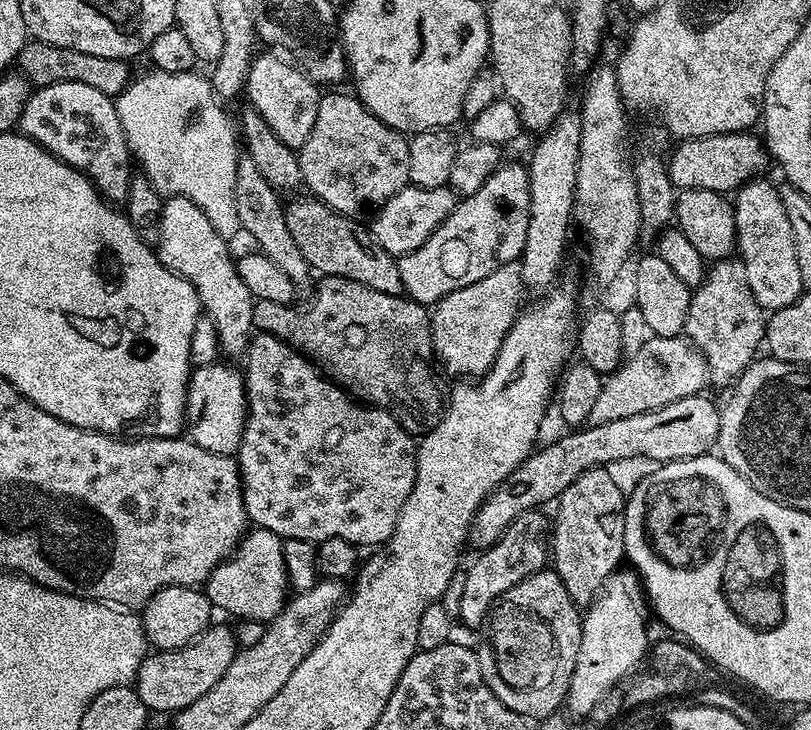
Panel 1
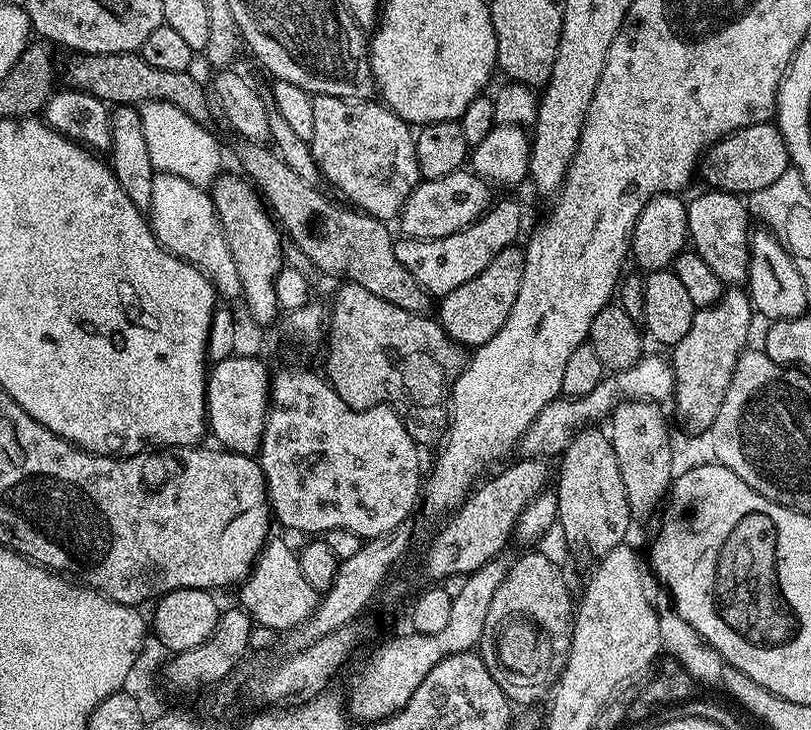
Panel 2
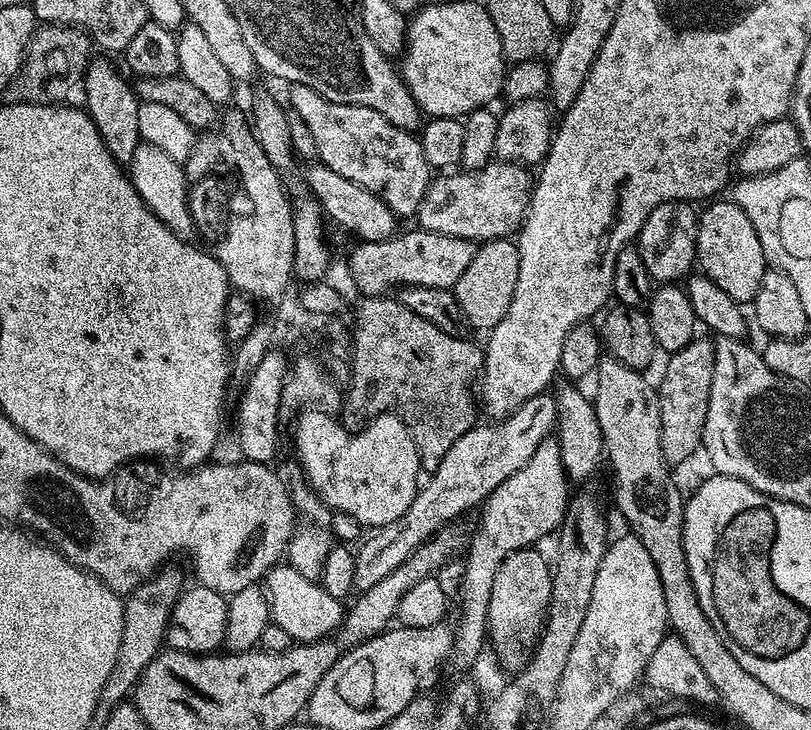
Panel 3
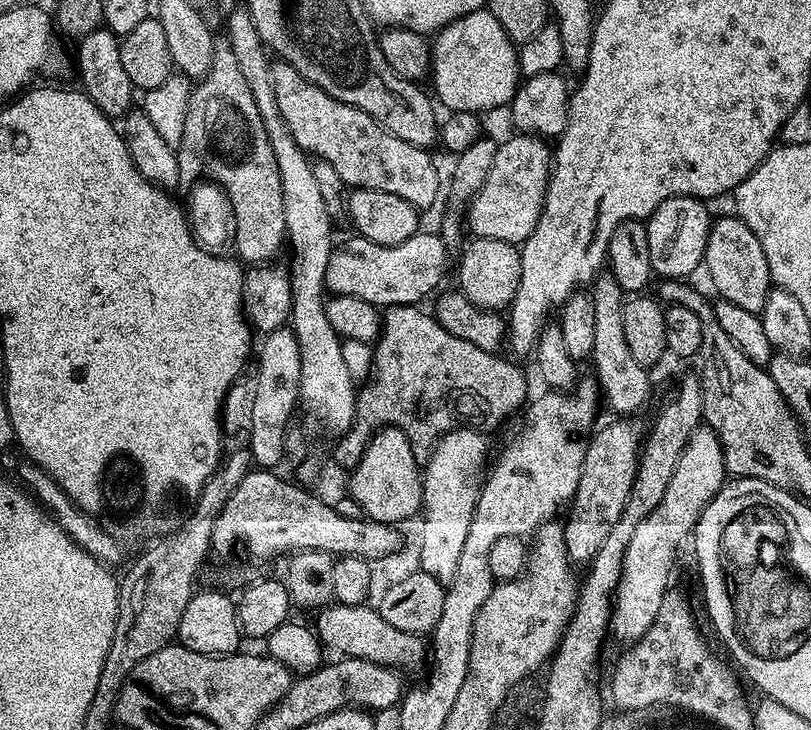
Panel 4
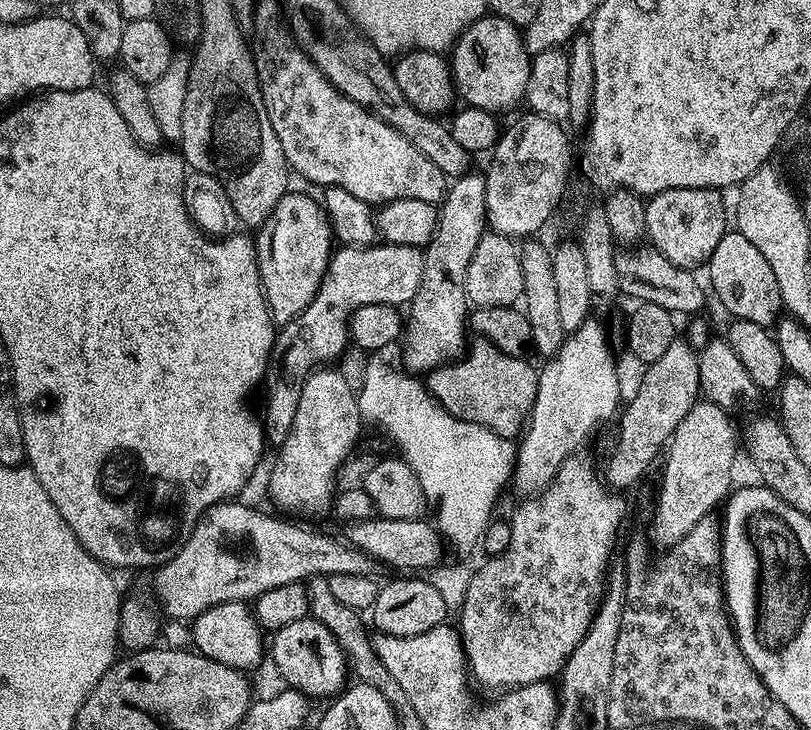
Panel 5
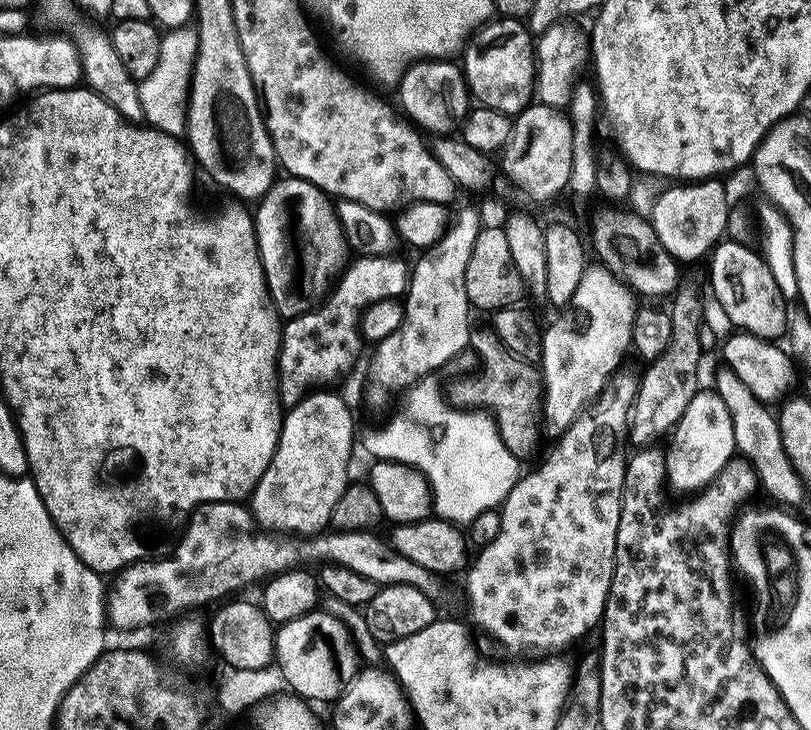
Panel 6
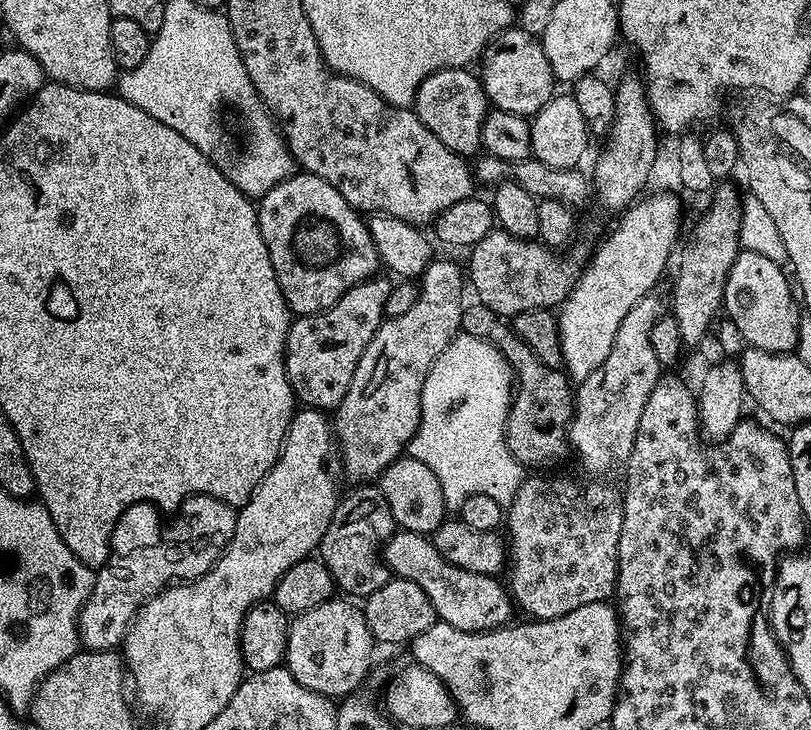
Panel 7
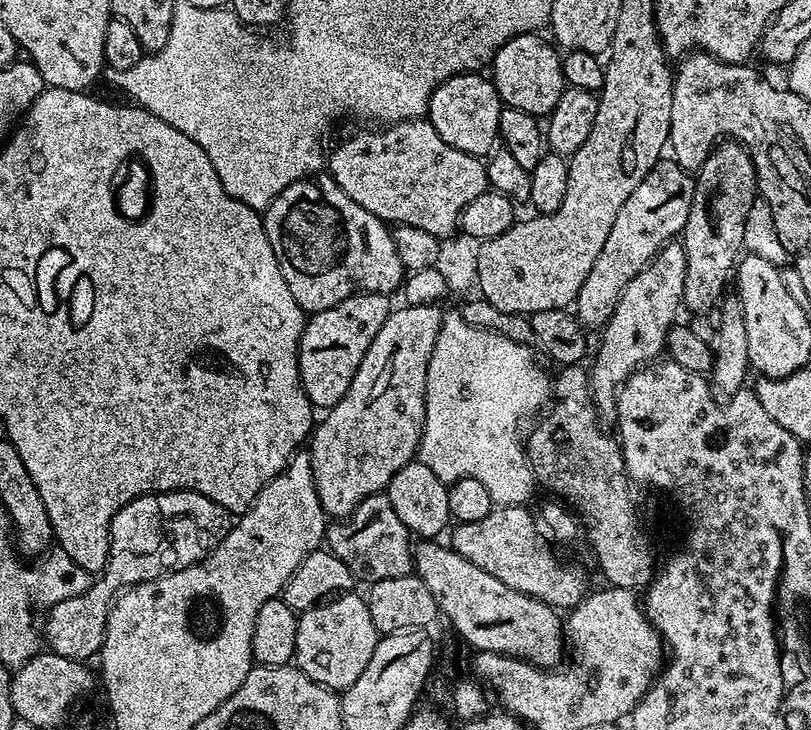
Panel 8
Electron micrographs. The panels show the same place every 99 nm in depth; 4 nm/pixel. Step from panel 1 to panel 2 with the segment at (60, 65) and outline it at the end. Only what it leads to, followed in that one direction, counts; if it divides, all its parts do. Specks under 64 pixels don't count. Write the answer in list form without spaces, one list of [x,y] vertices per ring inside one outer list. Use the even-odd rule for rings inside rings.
[[[77,52],[69,57],[64,64],[64,72],[62,68],[63,83],[69,88],[89,92],[109,106],[122,104],[139,106],[149,104],[152,100],[170,102],[186,114],[190,114],[190,118],[201,122],[207,121],[210,96],[209,93],[208,96],[204,93],[203,86],[192,77],[191,71],[158,70],[134,52],[118,54]]]

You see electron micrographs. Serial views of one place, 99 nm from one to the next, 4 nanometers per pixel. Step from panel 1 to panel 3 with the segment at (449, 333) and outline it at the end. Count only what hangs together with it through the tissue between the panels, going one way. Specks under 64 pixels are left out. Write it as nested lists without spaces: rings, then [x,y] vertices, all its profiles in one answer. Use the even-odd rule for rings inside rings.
[[[511,239],[485,240],[477,247],[470,266],[466,266],[462,278],[454,289],[458,298],[461,317],[476,328],[491,330],[506,318],[510,302],[514,302],[514,290],[518,287],[518,250]]]

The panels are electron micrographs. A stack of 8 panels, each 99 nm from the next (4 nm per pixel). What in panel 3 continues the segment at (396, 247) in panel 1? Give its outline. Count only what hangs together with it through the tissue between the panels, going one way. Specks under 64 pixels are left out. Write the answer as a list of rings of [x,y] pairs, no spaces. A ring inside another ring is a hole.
[[[493,162],[484,168],[471,170],[452,170],[431,181],[422,198],[422,206],[417,210],[415,219],[426,232],[446,234],[450,238],[462,238],[473,242],[502,240],[511,237],[524,223],[528,215],[528,203],[532,197],[534,176],[525,165],[515,162]]]

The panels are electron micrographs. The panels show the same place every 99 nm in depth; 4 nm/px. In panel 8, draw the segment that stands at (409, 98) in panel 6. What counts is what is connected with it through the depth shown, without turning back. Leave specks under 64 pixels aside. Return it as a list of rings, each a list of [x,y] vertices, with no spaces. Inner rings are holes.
[[[479,71],[463,72],[439,84],[439,86],[432,91],[432,97],[428,103],[426,119],[432,123],[434,130],[438,134],[438,138],[442,138],[442,142],[454,146],[454,150],[462,150],[471,156],[484,158],[487,157],[498,144],[502,101],[498,90],[492,85],[491,79],[489,79],[487,75],[480,75],[484,74],[481,74]]]

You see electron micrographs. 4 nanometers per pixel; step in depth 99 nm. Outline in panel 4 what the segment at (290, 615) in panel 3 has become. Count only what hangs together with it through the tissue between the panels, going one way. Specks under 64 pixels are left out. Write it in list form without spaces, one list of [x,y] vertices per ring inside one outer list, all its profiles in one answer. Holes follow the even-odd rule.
[[[336,602],[329,607],[319,609],[315,613],[314,631],[320,637],[321,645],[325,649],[333,648],[336,654],[343,654],[348,658],[369,660],[397,670],[416,668],[423,660],[425,663],[426,640],[423,635],[394,630],[394,626],[390,626],[390,622],[386,622],[386,618],[382,618],[375,607],[368,607],[367,603]]]

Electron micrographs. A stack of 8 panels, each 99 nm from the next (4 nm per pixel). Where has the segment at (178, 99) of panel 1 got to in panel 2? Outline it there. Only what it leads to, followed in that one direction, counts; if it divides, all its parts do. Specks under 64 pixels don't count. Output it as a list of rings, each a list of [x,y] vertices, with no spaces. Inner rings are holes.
[[[161,100],[139,105],[139,110],[146,146],[150,149],[150,162],[157,172],[178,174],[178,178],[186,178],[186,182],[201,186],[211,185],[221,175],[220,148],[216,145],[216,136],[207,132],[201,121],[190,118],[190,114],[178,106]]]

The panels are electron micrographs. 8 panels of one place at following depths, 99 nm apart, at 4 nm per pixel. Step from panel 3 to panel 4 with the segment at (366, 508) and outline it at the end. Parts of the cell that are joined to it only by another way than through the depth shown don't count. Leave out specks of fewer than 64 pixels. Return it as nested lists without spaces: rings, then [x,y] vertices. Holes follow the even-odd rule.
[[[385,426],[373,435],[372,439],[368,441],[368,448],[362,454],[362,458],[358,462],[358,466],[354,469],[351,469],[350,476],[352,476],[352,481],[349,482],[347,490],[350,493],[350,497],[354,502],[361,507],[363,515],[370,520],[377,520],[380,524],[391,524],[393,526],[403,525],[403,520],[408,520],[412,515],[419,513],[421,511],[423,502],[424,502],[424,485],[422,483],[422,468],[421,465],[416,462],[416,455],[414,454],[414,450],[410,446],[410,442],[406,438],[406,434],[400,428],[394,428],[391,426]]]

